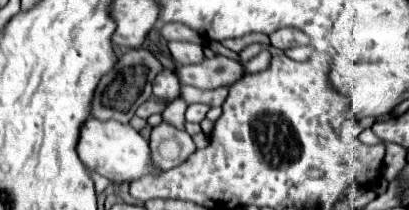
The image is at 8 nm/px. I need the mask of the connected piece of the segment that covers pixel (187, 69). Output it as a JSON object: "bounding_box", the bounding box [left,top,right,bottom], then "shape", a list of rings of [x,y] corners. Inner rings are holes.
{"bounding_box":[177,55,245,89],"shape":[[[215,55],[211,59],[203,59],[197,65],[181,67],[177,75],[183,85],[191,85],[197,89],[219,89],[235,85],[245,75],[245,67],[241,61]]]}

